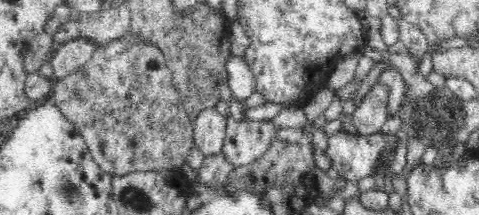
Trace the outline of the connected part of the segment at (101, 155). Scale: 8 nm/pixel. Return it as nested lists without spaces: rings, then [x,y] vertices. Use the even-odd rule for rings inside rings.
[[[126,33],[121,37],[110,39],[107,43],[98,45],[85,65],[82,65],[70,76],[57,80],[57,84],[50,96],[52,103],[60,107],[60,111],[66,116],[66,119],[81,131],[94,161],[102,167],[102,170],[110,173],[110,176],[113,174],[121,175],[135,170],[181,169],[187,162],[190,148],[194,145],[193,122],[187,116],[186,111],[183,110],[180,96],[178,96],[177,90],[173,87],[172,78],[173,74],[168,68],[168,62],[166,62],[164,53],[160,48],[154,45],[150,39],[142,37],[140,33]]]

